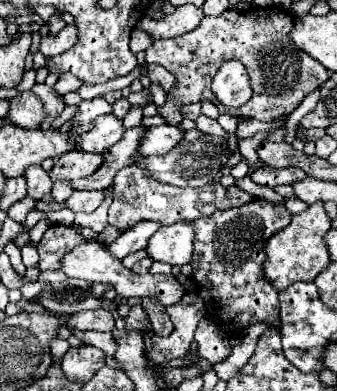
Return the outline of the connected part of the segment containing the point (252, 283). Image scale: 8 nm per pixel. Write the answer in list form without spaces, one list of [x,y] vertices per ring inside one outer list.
[[[256,197],[242,207],[216,211],[194,223],[194,255],[190,265],[196,293],[206,301],[206,317],[228,337],[242,337],[254,323],[268,323],[270,327],[280,323],[278,291],[264,279],[262,263],[266,259],[266,241],[290,221],[292,213],[284,205]]]

